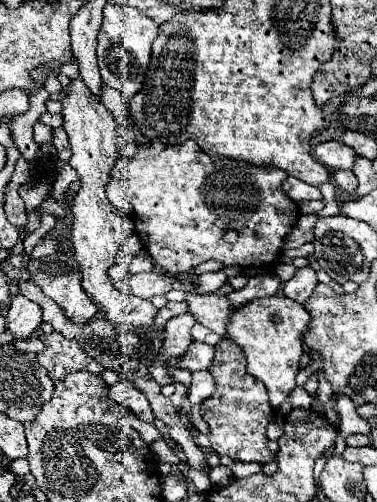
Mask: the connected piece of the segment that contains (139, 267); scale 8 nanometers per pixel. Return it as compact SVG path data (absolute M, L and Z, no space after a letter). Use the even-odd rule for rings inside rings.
M145 251L145 256L142 256L139 253L136 256L131 261L128 267L128 272L130 275L135 273L145 273L145 272L147 273L149 271L155 270L150 262L149 256L146 251ZM136 256L138 256L140 260L136 260Z

